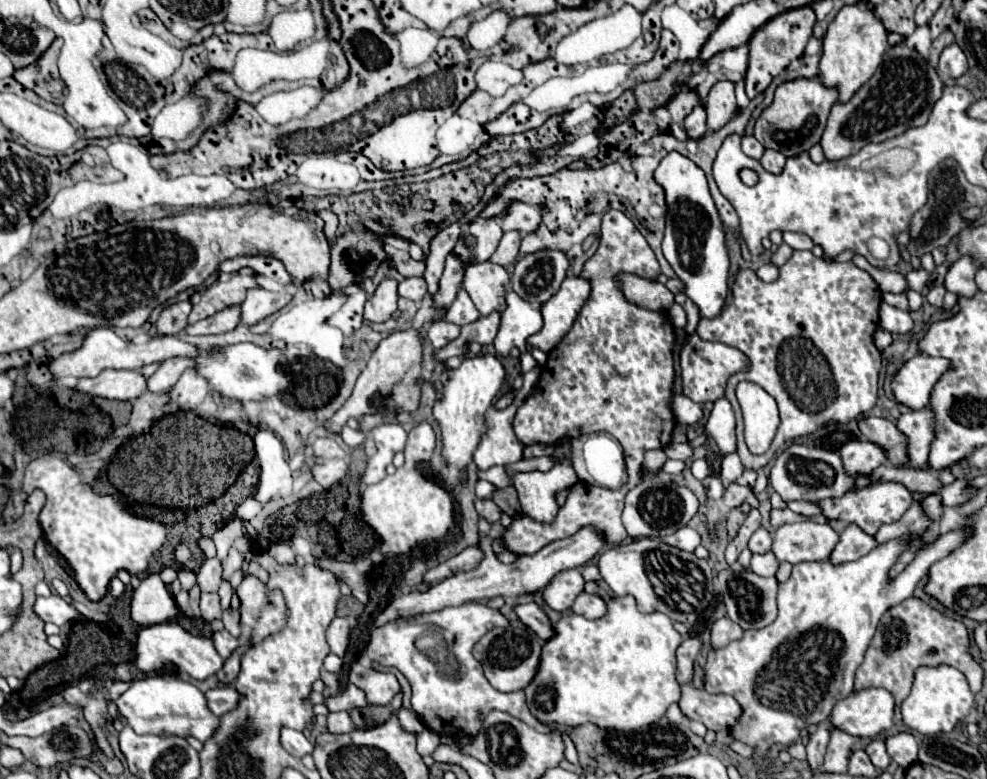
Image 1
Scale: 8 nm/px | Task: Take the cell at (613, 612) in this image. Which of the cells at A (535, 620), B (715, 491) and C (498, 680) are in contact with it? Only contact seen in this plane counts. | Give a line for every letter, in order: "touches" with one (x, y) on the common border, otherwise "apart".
A: touches (552, 631)
B: apart
C: touches (536, 666)

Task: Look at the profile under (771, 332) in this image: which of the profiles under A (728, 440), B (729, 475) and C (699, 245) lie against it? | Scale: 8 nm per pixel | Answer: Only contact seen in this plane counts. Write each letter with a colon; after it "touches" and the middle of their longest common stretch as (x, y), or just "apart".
A: touches (735, 421)
B: touches (740, 459)
C: touches (722, 309)

